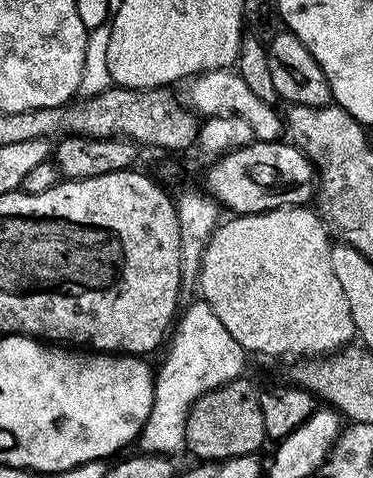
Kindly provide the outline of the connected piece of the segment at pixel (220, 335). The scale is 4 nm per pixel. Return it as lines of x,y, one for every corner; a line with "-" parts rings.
196,300
187,311
185,310
174,325
169,345
166,347
167,355
164,356
159,370
157,366
153,408
143,425
141,435
142,449
148,453
164,456
184,453
187,450
185,420
187,413
191,411
191,405
201,396
205,396
205,392
233,382
244,373
243,346
237,344
233,336
229,336
229,331
225,324
221,324
221,320
217,320
213,308
209,308
207,302

